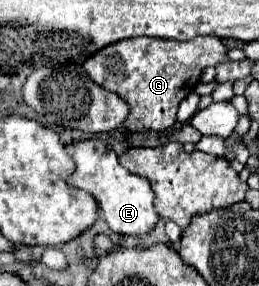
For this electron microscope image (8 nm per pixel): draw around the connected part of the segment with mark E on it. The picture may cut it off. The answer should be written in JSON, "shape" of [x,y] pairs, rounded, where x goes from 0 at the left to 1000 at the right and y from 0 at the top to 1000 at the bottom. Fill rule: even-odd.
{"shape":[[[382,490],[297,497],[297,503],[282,503],[282,559],[290,559],[297,587],[282,601],[282,622],[266,622],[266,643],[351,678],[375,699],[390,748],[436,811],[452,811],[467,825],[560,825],[598,797],[614,748],[591,713],[598,678],[591,678],[575,636],[560,636],[560,622],[521,615],[498,594],[483,594],[452,566],[452,538],[429,517],[413,517]]]}

